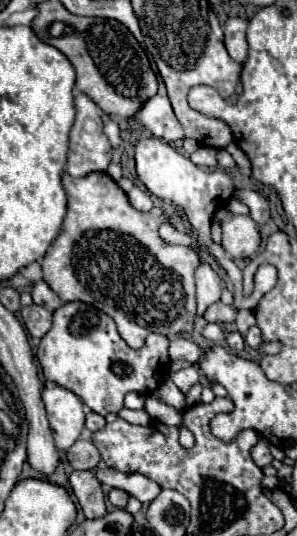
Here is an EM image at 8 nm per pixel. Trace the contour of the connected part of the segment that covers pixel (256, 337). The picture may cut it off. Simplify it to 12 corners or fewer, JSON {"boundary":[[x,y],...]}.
{"boundary":[[257,325],[245,333],[245,343],[253,349],[263,345],[263,333]]}

